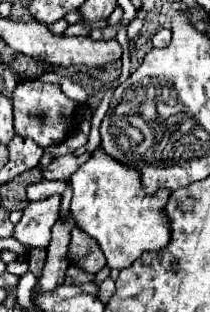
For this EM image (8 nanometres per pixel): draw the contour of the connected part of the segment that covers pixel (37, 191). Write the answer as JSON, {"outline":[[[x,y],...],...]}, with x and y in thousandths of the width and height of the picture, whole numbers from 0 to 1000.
{"outline":[[[195,574],[186,587],[148,587],[129,599],[129,638],[138,644],[205,644],[224,638],[233,625],[262,625],[262,619],[300,619],[319,599],[310,580],[214,580]]]}

